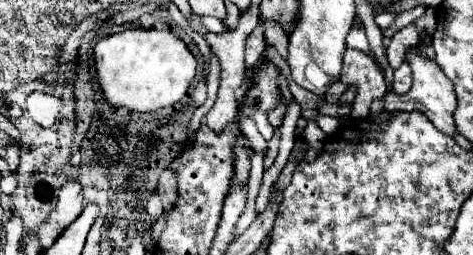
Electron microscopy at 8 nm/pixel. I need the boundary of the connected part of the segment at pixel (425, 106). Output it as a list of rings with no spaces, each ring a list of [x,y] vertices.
[[[409,48],[405,60],[409,62],[409,66],[413,70],[413,86],[411,86],[411,90],[407,94],[387,94],[383,98],[385,108],[389,112],[393,112],[393,110],[405,110],[405,112],[419,110],[433,122],[433,126],[437,130],[441,130],[447,136],[455,136],[457,128],[455,128],[455,122],[453,122],[453,112],[457,110],[457,98],[455,98],[451,80],[445,76],[445,72],[441,72],[441,68],[433,60],[421,56],[417,48]]]

